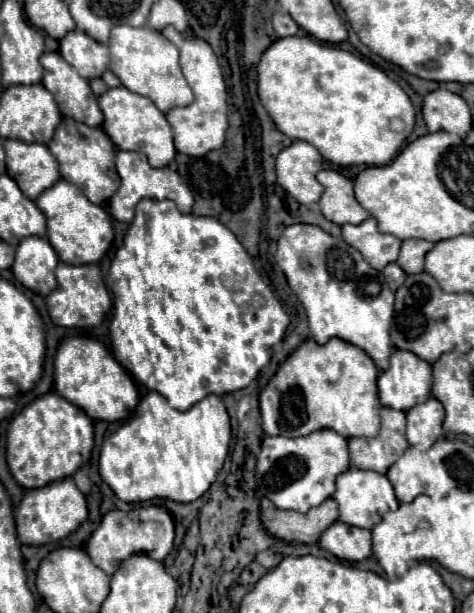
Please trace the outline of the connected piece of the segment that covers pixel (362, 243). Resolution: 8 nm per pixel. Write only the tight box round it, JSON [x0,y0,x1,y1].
[343,217,401,271]

